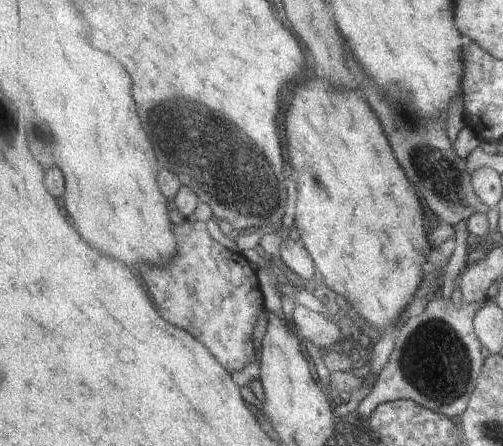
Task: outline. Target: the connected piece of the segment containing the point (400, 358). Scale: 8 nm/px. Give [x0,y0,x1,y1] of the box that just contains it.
[356,294,487,425]

